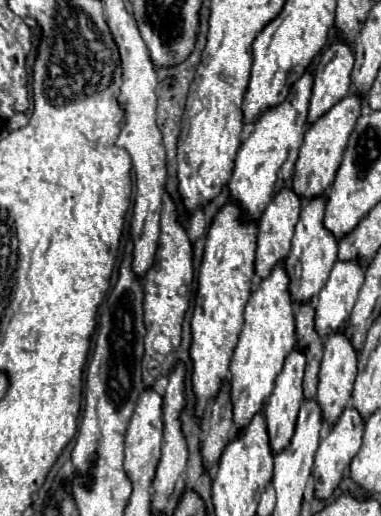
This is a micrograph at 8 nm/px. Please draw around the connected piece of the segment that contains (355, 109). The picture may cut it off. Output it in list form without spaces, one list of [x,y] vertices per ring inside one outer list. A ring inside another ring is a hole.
[[[351,92],[307,128],[305,142],[299,150],[299,160],[295,164],[295,176],[293,176],[293,186],[291,186],[301,198],[315,198],[323,194],[333,182],[335,172],[343,160],[343,152],[347,148],[347,140],[363,110],[363,104],[365,104],[365,98],[357,92]]]

